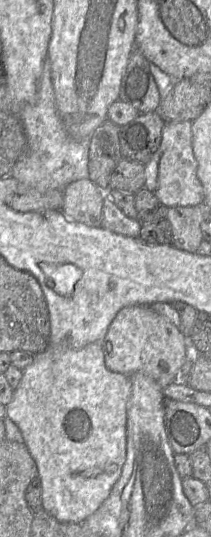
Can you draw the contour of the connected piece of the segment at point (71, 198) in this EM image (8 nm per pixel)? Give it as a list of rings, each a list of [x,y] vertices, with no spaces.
[[[90,179],[74,181],[63,189],[64,215],[91,227],[102,227],[105,193]]]

